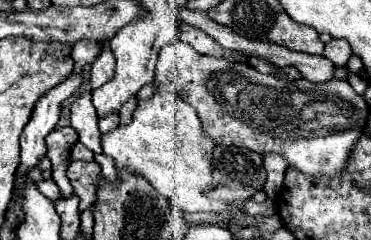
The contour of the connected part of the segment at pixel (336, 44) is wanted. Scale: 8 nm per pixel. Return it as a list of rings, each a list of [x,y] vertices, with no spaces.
[[[332,39],[324,47],[324,57],[330,59],[336,67],[344,67],[346,61],[350,59],[350,55],[352,55],[352,49],[350,49],[348,41],[344,41],[344,39]]]

